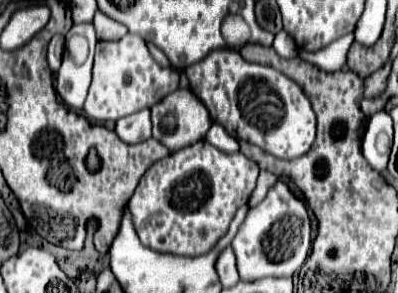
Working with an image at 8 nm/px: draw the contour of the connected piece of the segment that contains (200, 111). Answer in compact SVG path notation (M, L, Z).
M176 89L174 93L170 93L170 97L164 97L162 101L158 101L158 105L152 105L150 111L152 111L152 137L162 141L170 151L184 149L204 139L206 131L212 125L208 109L202 105L202 101L198 101L198 97L194 97L194 93L190 93L190 89Z

